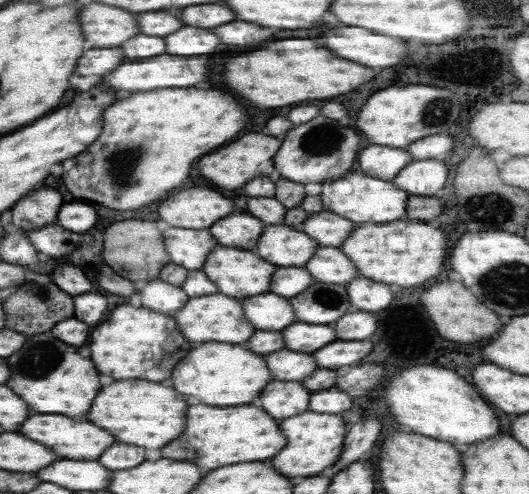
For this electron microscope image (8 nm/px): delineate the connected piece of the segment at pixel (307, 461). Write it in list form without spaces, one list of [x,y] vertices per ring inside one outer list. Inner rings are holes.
[[[307,412],[295,418],[285,418],[279,426],[283,426],[283,434],[287,434],[287,446],[283,448],[283,454],[277,454],[277,460],[271,460],[271,464],[287,478],[318,476],[319,472],[335,464],[342,456],[343,436],[347,434],[343,430],[343,420],[335,414]]]

